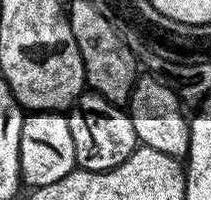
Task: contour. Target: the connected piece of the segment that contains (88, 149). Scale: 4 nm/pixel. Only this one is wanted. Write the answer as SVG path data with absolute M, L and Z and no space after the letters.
M96 92L79 93L68 116L72 127L72 144L76 147L76 166L79 169L108 171L120 167L120 163L124 163L140 144L129 112L121 105L113 105Z

